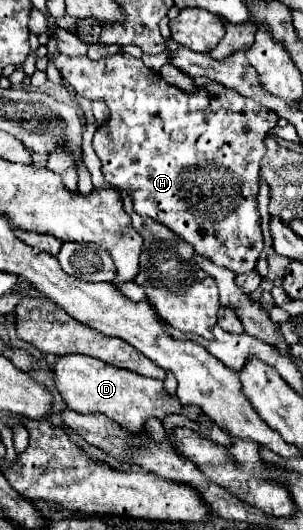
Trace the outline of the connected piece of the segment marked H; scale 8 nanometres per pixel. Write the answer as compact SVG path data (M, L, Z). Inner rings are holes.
M56 52L52 62L76 94L90 100L104 100L108 104L110 118L98 128L94 150L102 162L104 180L130 194L134 212L168 226L216 266L224 266L234 274L252 272L264 248L260 214L256 208L260 188L258 168L266 152L264 138L276 126L278 114L218 82L206 82L194 92L184 92L164 82L158 72L146 68L140 58L132 58L130 54L90 60L88 56L72 58Z

